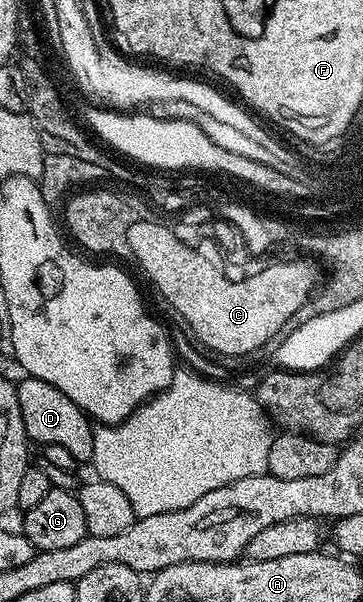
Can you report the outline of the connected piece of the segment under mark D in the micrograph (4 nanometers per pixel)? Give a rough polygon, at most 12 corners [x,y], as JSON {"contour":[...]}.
{"contour":[[56,385],[16,386],[27,440],[89,464],[94,427]]}

